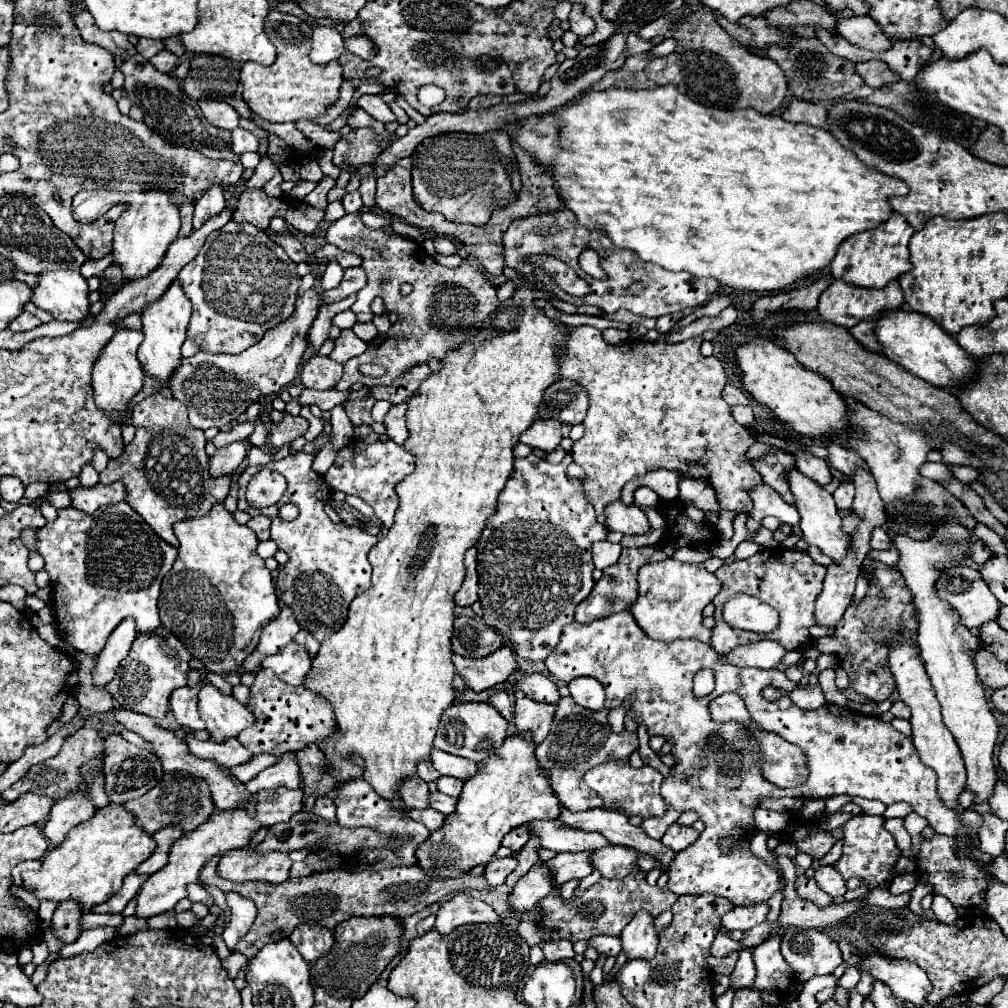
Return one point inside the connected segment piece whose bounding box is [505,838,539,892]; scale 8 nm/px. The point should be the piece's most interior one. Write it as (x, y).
(528, 857)

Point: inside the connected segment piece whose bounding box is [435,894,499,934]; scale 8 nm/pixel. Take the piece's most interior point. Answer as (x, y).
(462, 909)

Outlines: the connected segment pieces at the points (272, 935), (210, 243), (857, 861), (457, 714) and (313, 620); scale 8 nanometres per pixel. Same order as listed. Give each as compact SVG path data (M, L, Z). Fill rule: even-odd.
M221 856L211 858L203 870L201 870L201 884L213 884L221 890L233 890L257 906L257 918L253 924L253 930L239 942L237 952L245 954L249 960L269 942L279 942L283 938L289 938L293 928L297 924L321 924L329 930L333 930L343 920L349 920L353 916L395 916L403 918L415 912L421 912L433 902L441 902L449 892L465 892L467 888L475 890L493 890L485 876L473 876L471 872L463 872L457 878L431 878L419 864L413 866L393 866L385 870L359 870L351 872L345 868L329 870L329 872L315 872L301 880L285 880L283 884L269 886L263 882L253 882L245 886L237 886L229 880L223 880L217 876L216 867Z
M235 220L207 236L199 254L179 272L179 282L193 304L187 338L197 342L201 350L215 354L241 354L249 346L257 344L267 330L285 322L295 310L297 290L301 286L295 262L291 262L285 250L275 244L263 230L255 228L253 224L237 224Z
M861 814L861 816L855 816L851 818L845 826L845 844L843 844L843 854L841 858L833 864L833 868L839 870L839 874L849 880L851 876L857 876L857 878L863 878L869 882L871 888L879 886L879 884L889 884L892 880L892 875L897 864L897 858L899 858L899 848L895 838L885 830L883 826L883 816L867 816L867 814Z
M457 702L449 710L445 710L433 746L479 764L497 752L497 748L507 738L507 728L507 720L489 702Z
M297 452L293 456L287 456L279 462L269 462L267 468L279 472L285 476L287 480L287 492L283 494L283 502L291 502L297 504L299 508L299 516L293 522L283 522L277 518L277 510L281 506L281 502L257 510L257 514L267 514L273 518L271 522L271 540L277 542L277 546L281 550L285 550L289 554L289 562L283 566L283 570L277 576L277 586L281 590L281 600L285 602L285 606L289 606L299 622L299 626L303 630L309 630L313 634L313 638L323 644L331 634L335 634L347 620L347 612L349 612L349 604L353 602L353 598L357 594L363 594L365 590L369 590L371 584L371 564L367 560L367 554L371 550L371 546L377 542L377 536L371 536L363 530L359 530L357 526L347 526L347 524L333 524L325 512L325 504L329 504L333 490L329 488L329 484L323 480L321 474L313 472L311 464L313 464L315 456L313 454L305 454L305 452Z

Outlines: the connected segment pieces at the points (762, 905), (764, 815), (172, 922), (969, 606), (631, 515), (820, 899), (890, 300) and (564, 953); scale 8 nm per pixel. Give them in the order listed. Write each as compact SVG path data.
M757 902L751 906L735 906L731 912L723 916L723 928L725 930L751 930L753 926L765 922L769 912L767 902Z
M753 808L753 820L757 830L765 830L767 834L777 834L787 826L789 814L779 814L765 808Z
M171 910L171 912L165 912L165 914L159 914L159 916L153 916L149 918L149 928L177 928L177 912Z
M955 566L941 574L937 592L961 614L961 622L969 628L979 628L999 616L999 600L991 594L981 574L969 566Z
M613 502L607 514L609 514L607 522L609 530L617 530L623 534L647 534L651 530L645 512L639 510L637 506L623 506L621 502Z
M803 874L797 876L797 880L795 880L795 890L797 890L799 898L809 900L809 902L813 902L813 904L817 904L817 906L829 906L829 904L833 904L833 896L825 894L825 892L817 886L817 882L813 882L813 878L807 878L807 876L803 876Z
M837 278L821 294L817 310L825 322L833 322L837 326L851 328L861 320L877 320L879 312L899 308L901 304L903 304L903 294L901 294L901 286L897 280L889 282L885 288L861 288L861 286L851 286L851 284L843 282L841 278Z
M569 940L543 942L543 954L545 954L545 960L549 960L549 962L567 960L567 958L573 958L573 956L575 956L575 952L573 952Z

